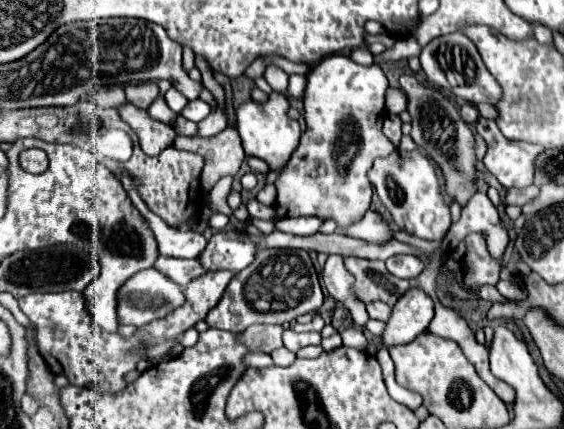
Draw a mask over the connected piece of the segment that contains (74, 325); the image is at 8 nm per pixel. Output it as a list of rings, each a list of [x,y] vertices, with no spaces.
[[[73,290],[58,293],[32,292],[18,300],[20,310],[38,328],[38,352],[54,374],[64,374],[74,386],[90,386],[98,392],[116,394],[126,388],[124,374],[134,370],[138,360],[144,358],[144,348],[130,352],[140,346],[146,332],[138,330],[132,338],[124,338],[118,332],[108,334],[100,330],[88,314],[84,294]]]

